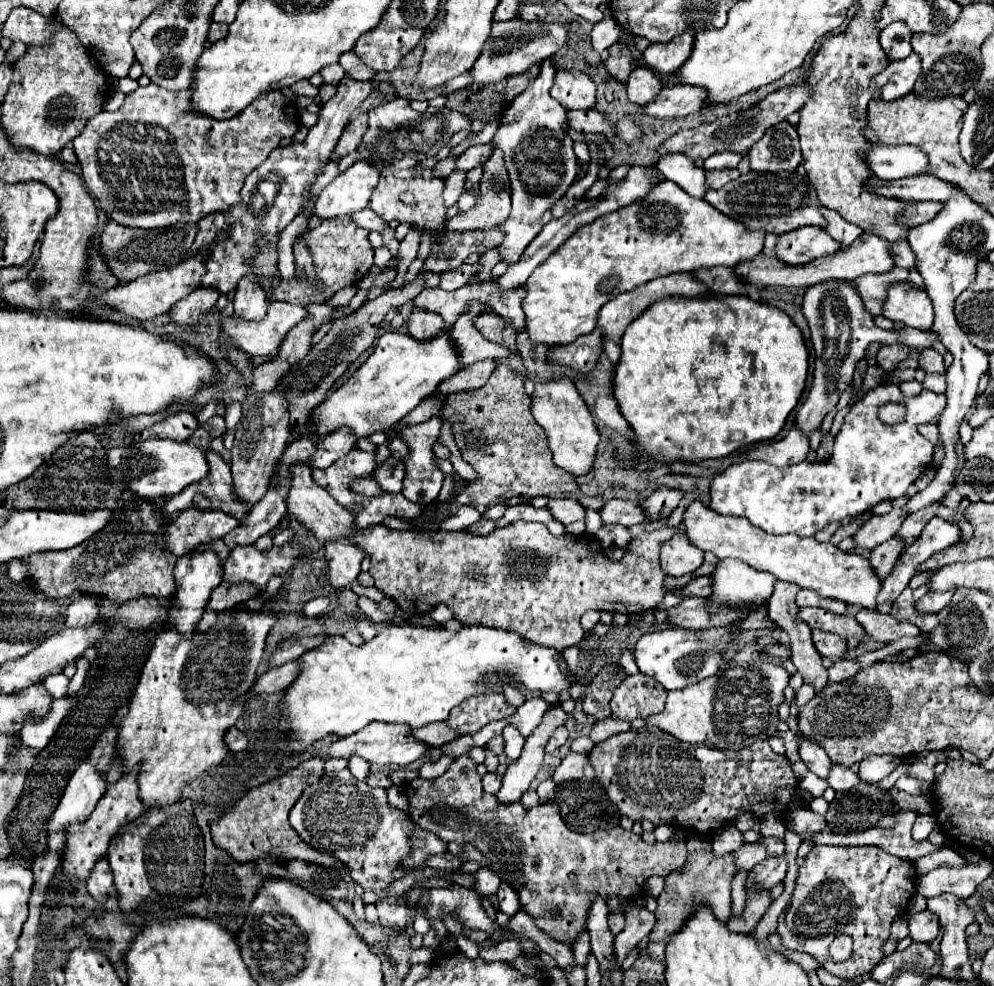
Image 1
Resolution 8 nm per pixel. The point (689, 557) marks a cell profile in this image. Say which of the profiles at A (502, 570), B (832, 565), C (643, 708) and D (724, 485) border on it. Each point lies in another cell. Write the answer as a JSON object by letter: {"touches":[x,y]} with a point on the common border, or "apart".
{"A":{"touches":[660,550]},"B":{"touches":[694,544]},"C":"apart","D":"apart"}

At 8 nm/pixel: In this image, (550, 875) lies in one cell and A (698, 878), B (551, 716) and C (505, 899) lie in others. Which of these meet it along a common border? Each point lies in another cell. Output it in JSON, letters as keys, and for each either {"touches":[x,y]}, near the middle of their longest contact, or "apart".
{"A":{"touches":[678,867]},"B":{"touches":[504,803]},"C":{"touches":[514,889]}}

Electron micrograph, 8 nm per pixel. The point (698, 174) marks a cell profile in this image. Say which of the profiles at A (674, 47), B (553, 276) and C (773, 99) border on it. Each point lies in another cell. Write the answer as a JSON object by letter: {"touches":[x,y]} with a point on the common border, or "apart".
{"A":"apart","B":{"touches":[682,188]},"C":{"touches":[678,151]}}

